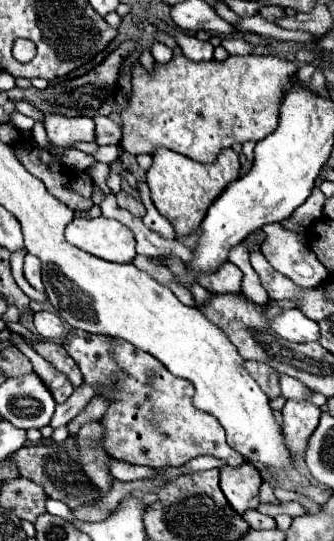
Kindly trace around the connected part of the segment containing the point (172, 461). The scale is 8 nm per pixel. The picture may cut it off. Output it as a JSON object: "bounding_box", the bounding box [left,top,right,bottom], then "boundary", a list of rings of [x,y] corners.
{"bounding_box":[63,330,245,468],"boundary":[[[71,330],[63,342],[67,354],[77,362],[85,380],[109,380],[109,376],[121,376],[121,388],[117,392],[101,392],[115,402],[105,412],[105,428],[109,428],[109,454],[115,460],[129,464],[167,468],[183,466],[197,456],[215,456],[231,468],[239,468],[245,460],[227,444],[223,426],[209,416],[193,408],[193,384],[175,378],[157,358],[141,352],[129,342],[109,340],[105,336]]]}

